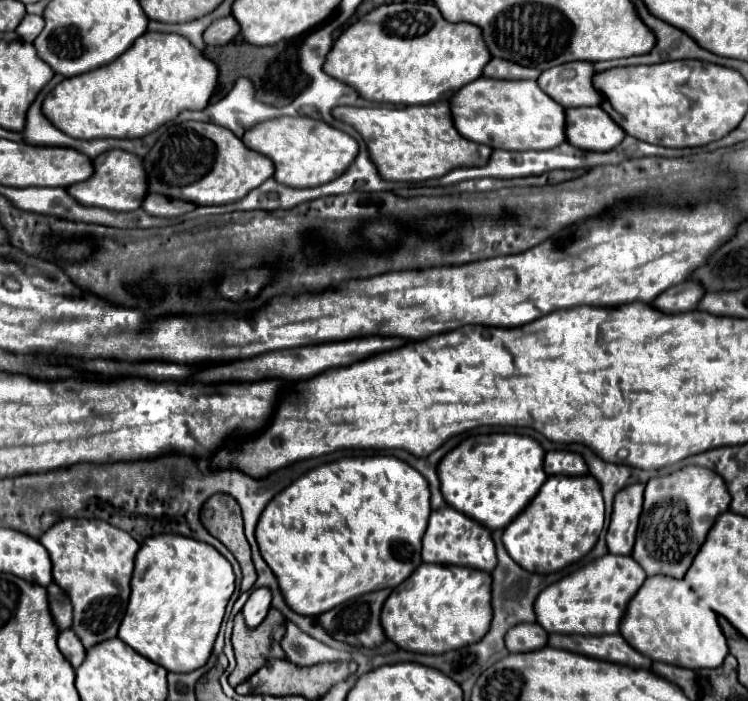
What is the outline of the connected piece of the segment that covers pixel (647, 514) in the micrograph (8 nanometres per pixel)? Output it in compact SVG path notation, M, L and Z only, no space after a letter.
M683 467L671 475L649 479L645 485L645 505L639 521L639 533L633 555L647 575L669 575L681 579L693 563L715 519L729 509L725 481L705 467Z

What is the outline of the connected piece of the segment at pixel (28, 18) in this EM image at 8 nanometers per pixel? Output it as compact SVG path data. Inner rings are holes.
M25 15L23 21L17 25L15 33L17 33L23 41L33 43L33 39L41 33L41 29L43 29L43 17L39 17L39 15Z

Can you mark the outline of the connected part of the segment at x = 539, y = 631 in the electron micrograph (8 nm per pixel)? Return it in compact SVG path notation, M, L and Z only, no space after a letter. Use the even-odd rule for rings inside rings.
M519 623L505 635L505 647L511 653L537 651L547 645L547 633L537 623Z

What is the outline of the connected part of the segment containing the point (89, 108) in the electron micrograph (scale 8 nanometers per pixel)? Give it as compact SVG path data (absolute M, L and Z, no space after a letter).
M143 33L123 55L115 61L87 71L69 79L63 79L45 99L45 117L63 133L75 139L99 139L99 137L119 137L133 139L143 137L163 123L175 119L185 109L205 109L209 97L217 83L217 67L203 57L203 53L193 47L185 37L175 33Z

